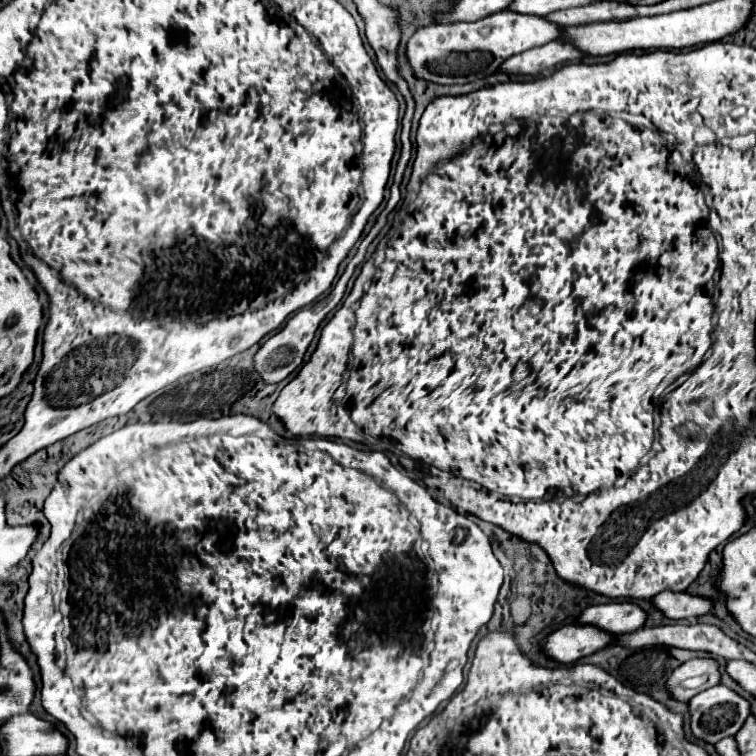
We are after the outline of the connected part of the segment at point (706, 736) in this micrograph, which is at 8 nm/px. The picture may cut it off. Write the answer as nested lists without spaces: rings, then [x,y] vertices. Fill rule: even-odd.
[[[714,686],[714,688],[708,688],[700,694],[696,694],[690,702],[688,702],[688,710],[690,710],[690,730],[692,730],[692,736],[696,740],[702,740],[702,742],[708,742],[708,744],[716,744],[718,740],[726,738],[726,736],[734,736],[744,720],[748,718],[750,714],[750,704],[738,696],[736,692],[728,690],[726,686]]]

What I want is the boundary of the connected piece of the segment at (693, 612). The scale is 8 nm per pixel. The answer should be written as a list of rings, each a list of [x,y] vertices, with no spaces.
[[[666,590],[652,598],[652,606],[672,620],[696,618],[712,610],[712,602],[708,598],[690,596],[688,592],[666,592]]]

